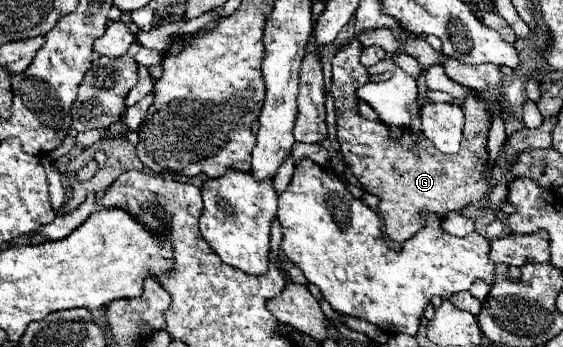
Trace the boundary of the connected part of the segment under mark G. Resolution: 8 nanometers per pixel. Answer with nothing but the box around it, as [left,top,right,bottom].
[330,42,490,244]

